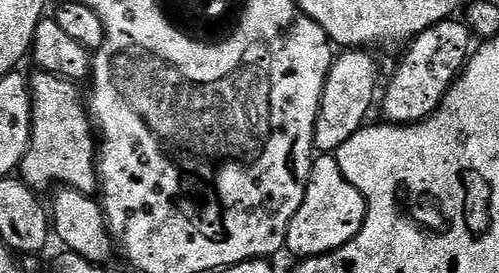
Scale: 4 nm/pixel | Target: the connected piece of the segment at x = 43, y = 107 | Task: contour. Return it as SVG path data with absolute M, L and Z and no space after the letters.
M44 70L34 73L29 82L29 91L33 94L33 129L29 135L29 148L19 169L20 175L34 190L57 184L92 193L98 187L99 172L95 167L95 152L93 156L95 124L86 97L85 100L81 97L77 89L80 87L74 81Z

